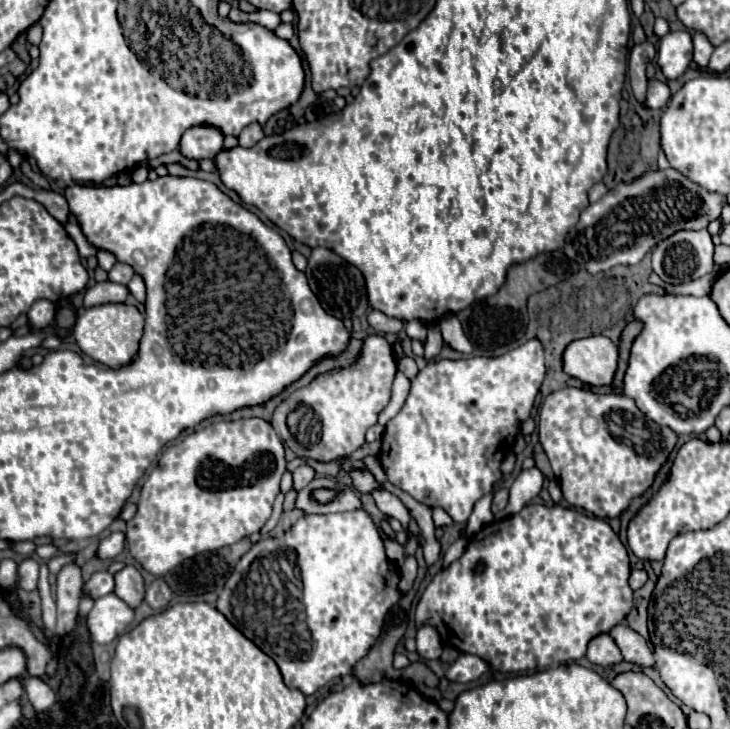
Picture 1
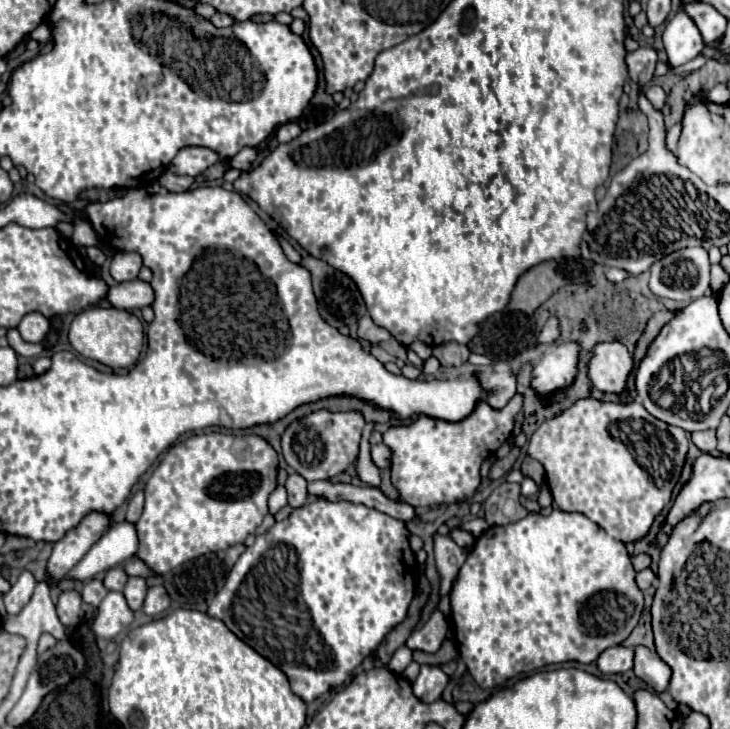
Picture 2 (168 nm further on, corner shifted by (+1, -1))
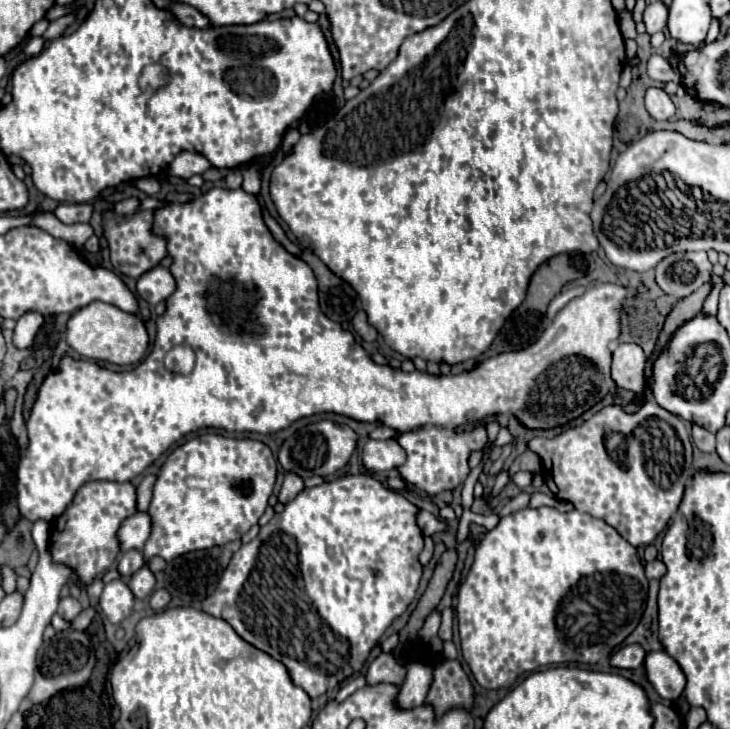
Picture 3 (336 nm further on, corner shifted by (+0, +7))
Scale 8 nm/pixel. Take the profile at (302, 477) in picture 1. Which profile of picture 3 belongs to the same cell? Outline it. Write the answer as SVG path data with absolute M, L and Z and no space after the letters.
M286 474L286 478L284 478L284 484L282 484L282 490L280 490L280 494L278 494L278 500L282 502L282 504L288 504L288 502L292 502L300 492L304 490L304 480L302 478L298 478L298 474Z

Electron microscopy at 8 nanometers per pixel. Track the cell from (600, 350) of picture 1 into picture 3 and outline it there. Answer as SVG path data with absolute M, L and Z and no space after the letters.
M616 344L612 350L612 380L618 388L640 394L644 390L646 354L638 344Z

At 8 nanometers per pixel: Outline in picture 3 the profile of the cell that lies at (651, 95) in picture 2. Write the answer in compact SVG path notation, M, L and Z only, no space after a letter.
M662 88L646 90L646 110L654 120L668 120L674 116L674 104Z

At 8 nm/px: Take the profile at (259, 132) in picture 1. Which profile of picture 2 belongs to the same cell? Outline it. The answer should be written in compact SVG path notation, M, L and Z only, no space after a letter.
M245 148L231 160L231 166L237 168L237 170L249 170L251 164L255 162L255 158L257 158L257 150L255 148Z

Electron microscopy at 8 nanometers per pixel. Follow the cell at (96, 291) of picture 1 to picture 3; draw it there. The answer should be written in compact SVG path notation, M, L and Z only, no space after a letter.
M162 266L148 270L136 280L136 294L150 304L158 304L166 300L174 292L174 288L176 284L172 274L168 272L168 268L162 268Z

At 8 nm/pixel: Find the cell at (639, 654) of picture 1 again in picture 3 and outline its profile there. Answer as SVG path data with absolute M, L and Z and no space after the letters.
M664 650L648 652L644 666L646 666L648 682L662 698L676 700L682 694L686 684L684 672L678 666L678 662L674 662L674 658L670 658Z

